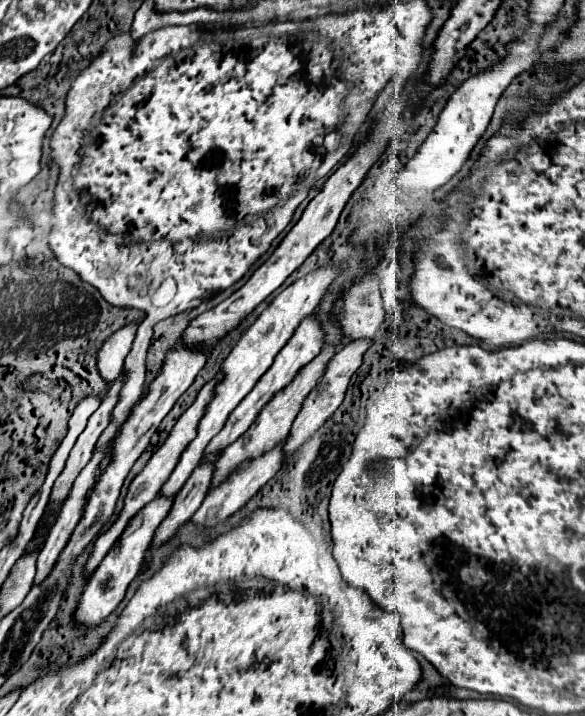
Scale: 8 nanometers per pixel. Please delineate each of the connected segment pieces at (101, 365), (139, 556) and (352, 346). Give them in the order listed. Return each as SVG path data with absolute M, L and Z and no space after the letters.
M130 324L130 326L120 328L100 348L100 352L98 352L98 370L100 370L104 380L112 382L120 376L124 358L130 352L130 346L134 342L136 328L138 328L138 324Z
M156 496L150 504L146 504L124 528L124 532L120 534L120 538L114 542L114 546L110 548L110 552L104 556L104 560L100 562L100 566L94 570L94 574L90 576L90 582L80 598L78 610L74 614L78 624L86 624L86 626L94 626L100 624L112 610L116 610L116 606L122 602L128 584L134 580L134 576L140 572L144 556L148 554L150 546L152 546L152 538L154 532L158 530L158 526L162 524L162 520L168 516L170 508L172 508L174 498L170 496Z
M362 338L362 340L356 340L356 342L350 342L350 344L346 344L332 360L330 360L330 364L328 364L328 368L326 368L326 372L324 372L324 376L320 378L320 382L316 384L316 388L306 396L306 400L304 400L304 406L302 406L302 410L300 410L300 414L296 416L296 420L294 420L294 424L292 424L292 430L290 430L290 436L288 436L288 442L284 444L284 452L286 452L286 456L290 456L298 446L302 446L332 414L334 414L334 410L342 404L342 400L344 400L344 392L346 392L346 386L348 386L348 382L350 382L350 376L360 368L360 364L362 364L362 356L364 356L364 352L372 346L372 342L374 340L368 340L368 338Z

